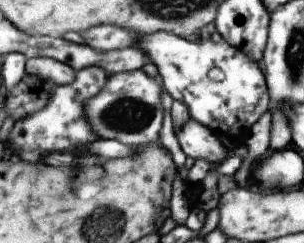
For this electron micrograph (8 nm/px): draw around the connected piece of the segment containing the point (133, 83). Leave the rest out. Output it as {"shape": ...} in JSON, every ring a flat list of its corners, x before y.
{"shape":[[143,70,121,72,108,77,106,85,98,91,85,106,84,116,90,123,91,131,102,140,115,140,128,146,142,146,159,141,163,123,161,104,161,81,147,76]]}

